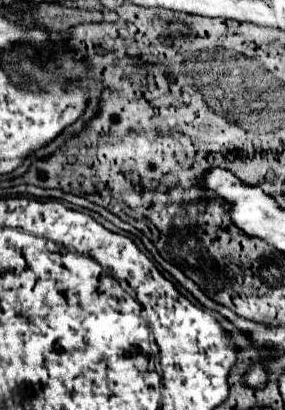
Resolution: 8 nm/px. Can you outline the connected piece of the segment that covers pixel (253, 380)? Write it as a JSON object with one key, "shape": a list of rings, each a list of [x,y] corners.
{"shape":[[[252,367],[250,371],[248,371],[248,375],[246,375],[246,385],[250,385],[250,387],[262,387],[266,383],[266,371],[262,369],[262,367]]]}

